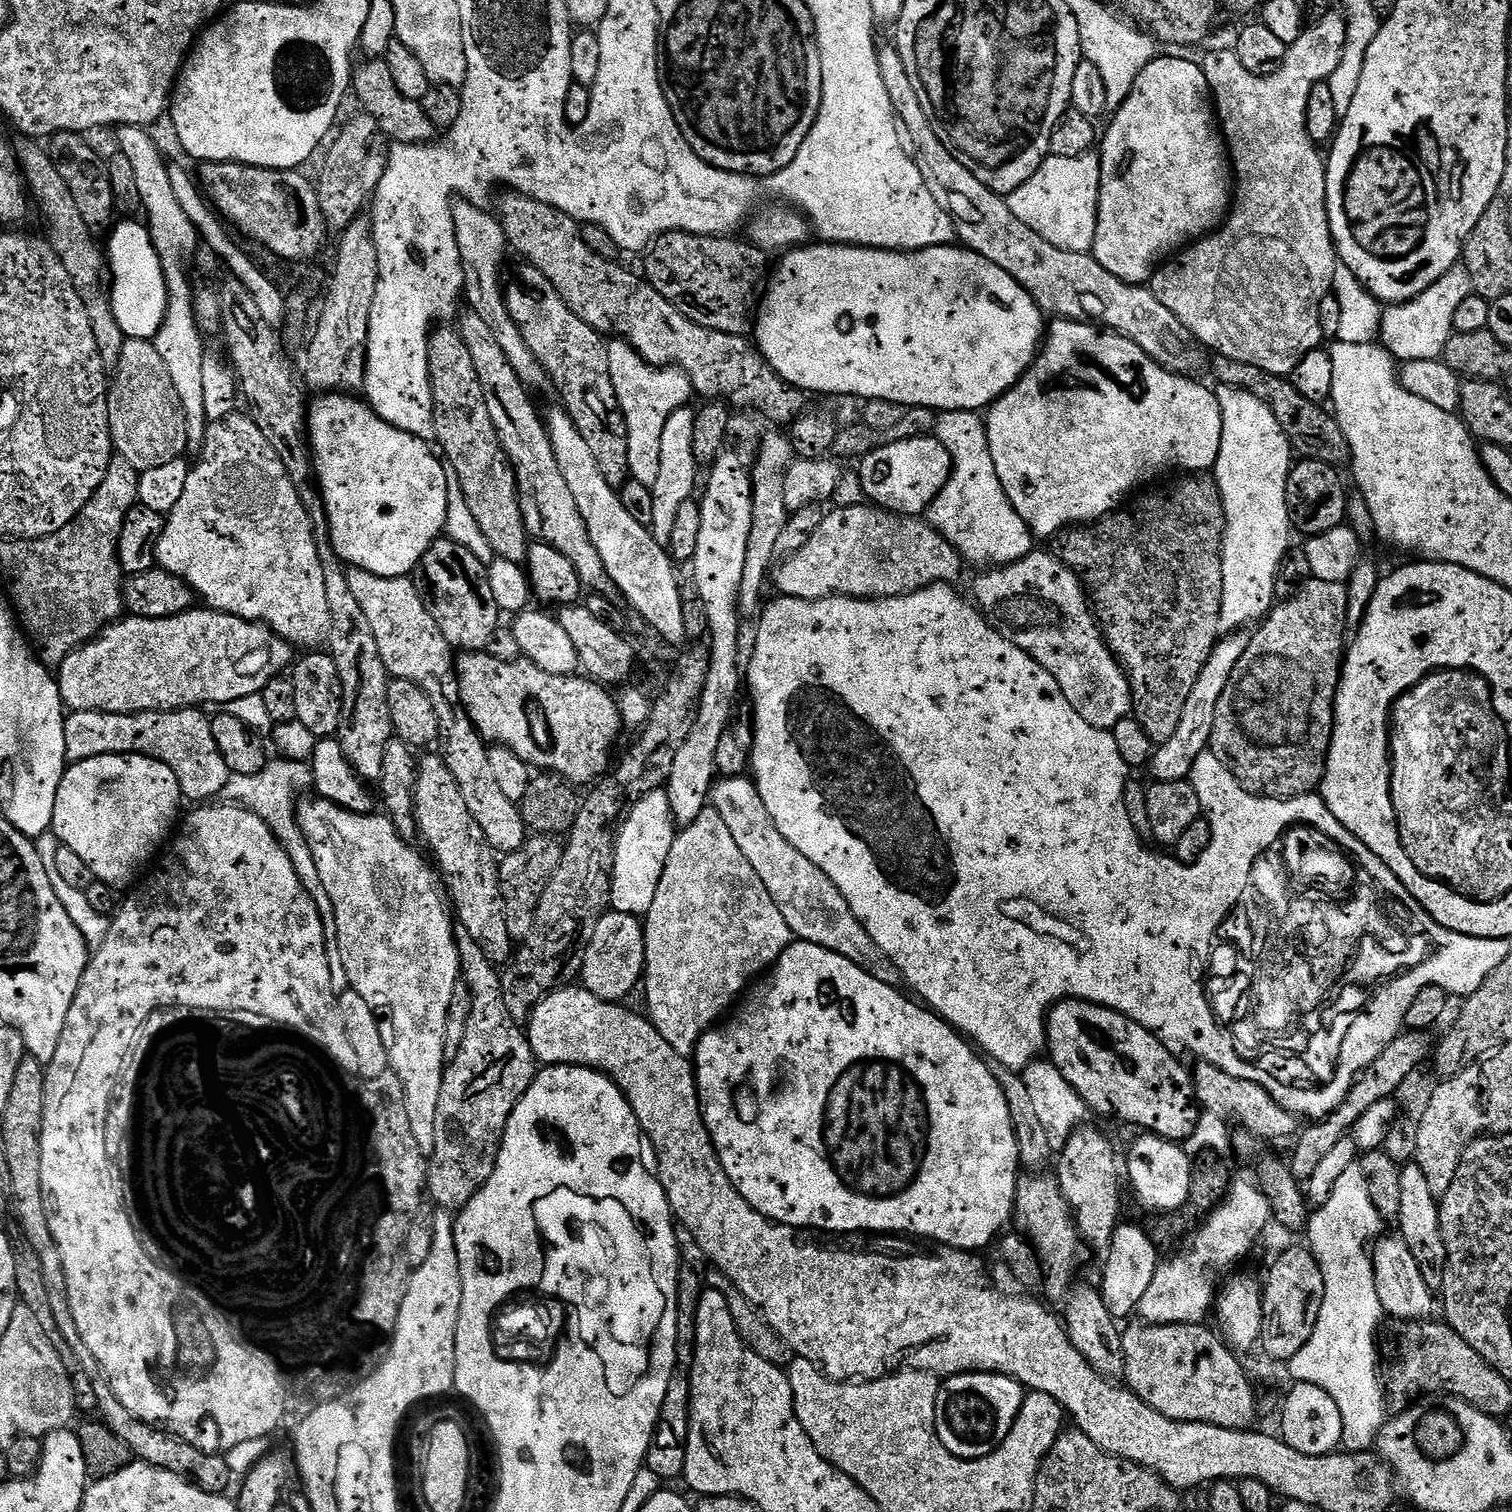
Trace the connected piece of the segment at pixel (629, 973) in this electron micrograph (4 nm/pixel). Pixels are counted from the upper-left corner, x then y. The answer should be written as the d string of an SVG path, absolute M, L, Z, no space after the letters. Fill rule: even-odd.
M605 911L590 934L580 958L579 983L599 1000L611 1004L623 1001L632 987L641 983L644 974L644 930L641 921L630 914Z

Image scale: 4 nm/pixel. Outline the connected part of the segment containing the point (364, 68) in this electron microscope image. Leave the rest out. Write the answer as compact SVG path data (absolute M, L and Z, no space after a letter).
M368 58L363 62L365 64L355 65L350 92L353 97L356 95L355 103L360 103L360 108L370 118L374 118L387 139L398 144L426 144L435 141L437 128L430 122L430 118L426 118L426 110L422 110L419 100L406 98L406 94L398 90L387 62L383 58Z

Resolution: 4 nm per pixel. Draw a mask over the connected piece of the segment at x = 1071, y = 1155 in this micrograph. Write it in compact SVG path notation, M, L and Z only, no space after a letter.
M1081 1126L1069 1136L1068 1141L1059 1149L1060 1172L1058 1179L1060 1189L1066 1202L1076 1217L1076 1229L1080 1238L1089 1249L1106 1250L1112 1239L1120 1217L1120 1180L1122 1184L1122 1168L1116 1165L1116 1154L1111 1144L1096 1130Z

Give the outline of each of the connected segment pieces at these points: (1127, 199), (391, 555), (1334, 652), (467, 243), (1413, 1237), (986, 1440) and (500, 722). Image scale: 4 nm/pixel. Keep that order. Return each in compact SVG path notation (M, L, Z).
M1157 55L1138 74L1126 102L1111 113L1112 121L1108 129L1103 129L1102 139L1098 144L1100 157L1100 197L1098 198L1098 218L1096 219L1096 233L1091 255L1110 274L1122 278L1127 284L1143 285L1151 281L1152 273L1160 267L1165 258L1179 253L1193 242L1217 231L1223 225L1234 199L1234 173L1232 161L1228 154L1228 146L1224 142L1224 134L1220 131L1216 109L1212 102L1212 92L1208 89L1206 74L1199 63L1192 60L1183 60L1180 56Z
M340 390L320 394L306 408L306 435L328 515L328 536L345 565L379 576L408 576L415 573L426 550L445 531L449 473L441 457L432 456L433 445L429 441L390 426L371 404L348 395L352 394Z
M1315 578L1308 580L1290 599L1280 600L1264 617L1262 623L1255 629L1257 632L1251 633L1252 641L1250 646L1246 646L1238 666L1234 666L1230 674L1230 682L1226 682L1226 690L1222 690L1222 698L1218 698L1210 750L1216 755L1218 762L1228 767L1230 774L1234 774L1234 778L1247 792L1253 792L1256 796L1269 796L1272 800L1287 800L1289 796L1306 796L1319 789L1320 782L1324 778L1324 762L1328 758L1328 747L1332 741L1332 723L1336 717L1336 688L1340 685L1342 649L1346 644L1344 632L1346 633L1348 628L1347 592L1347 587L1338 582L1322 582Z
M463 198L457 199L452 206L452 221L454 222L454 226L456 227L456 241L458 242L458 250L460 251L460 261L462 262L462 270L464 271L464 291L462 293L463 299L466 301L468 300L467 307L471 309L471 311L476 312L479 314L480 317L486 321L486 326L490 326L490 331L494 334L494 339L498 341L498 346L502 346L502 351L506 353L506 358L510 358L510 366L514 366L514 370L518 374L518 378L524 383L527 384L529 389L536 390L536 388L548 388L550 381L548 375L546 374L546 370L542 366L542 362L538 362L538 358L534 358L534 354L530 350L530 346L526 346L526 340L522 338L522 334L518 330L518 326L514 322L512 318L510 318L510 312L508 307L506 306L506 302L504 301L504 290L505 285L502 283L502 276L500 280L500 267L504 264L504 252L507 253L509 251L508 246L508 239L504 237L504 231L502 230L502 226L500 225L499 219L491 211L488 212L484 208L479 208L481 205L479 203L465 200Z
M1414 1162L1403 1165L1400 1169L1399 1186L1401 1191L1401 1205L1399 1218L1396 1221L1399 1237L1404 1242L1418 1270L1422 1273L1423 1281L1431 1290L1438 1290L1444 1284L1445 1240L1442 1238L1439 1201L1427 1185L1426 1174Z
M965 1372L962 1376L950 1376L934 1392L934 1427L940 1440L940 1447L949 1456L960 1460L977 1460L989 1456L1010 1434L1020 1413L1026 1389L1014 1378L1000 1376L997 1372Z
M487 651L457 655L454 671L460 687L460 703L464 705L466 714L472 719L472 725L485 741L514 750L514 754L518 754L518 758L522 758L522 762L533 769L563 776L573 786L591 785L605 775L609 767L608 755L612 752L612 743L620 728L622 729L617 697L611 696L608 693L611 691L605 685L580 674L546 674L546 670L523 658L514 662L502 662L489 656Z

